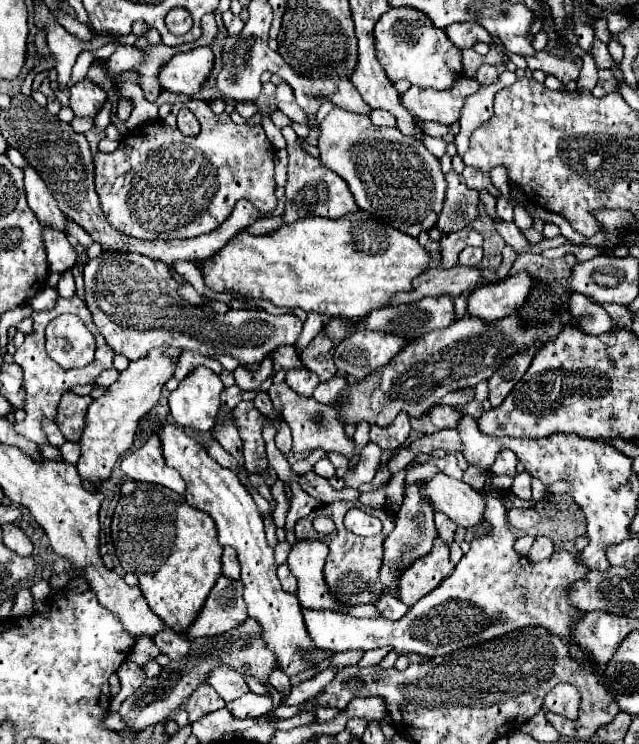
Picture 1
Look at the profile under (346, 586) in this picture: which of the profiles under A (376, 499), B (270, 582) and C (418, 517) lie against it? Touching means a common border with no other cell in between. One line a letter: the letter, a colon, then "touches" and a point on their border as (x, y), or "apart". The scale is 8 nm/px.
A: touches (369, 505)
B: apart
C: touches (382, 557)

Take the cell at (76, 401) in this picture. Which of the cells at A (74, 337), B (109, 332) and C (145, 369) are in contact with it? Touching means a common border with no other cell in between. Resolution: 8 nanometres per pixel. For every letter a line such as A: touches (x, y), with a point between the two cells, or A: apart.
A: apart
B: apart
C: touches (84, 421)

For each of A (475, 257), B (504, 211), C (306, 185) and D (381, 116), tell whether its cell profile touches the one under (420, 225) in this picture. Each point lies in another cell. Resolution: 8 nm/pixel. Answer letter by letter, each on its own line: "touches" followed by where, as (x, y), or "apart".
A: apart
B: apart
C: touches (342, 179)
D: touches (379, 125)

